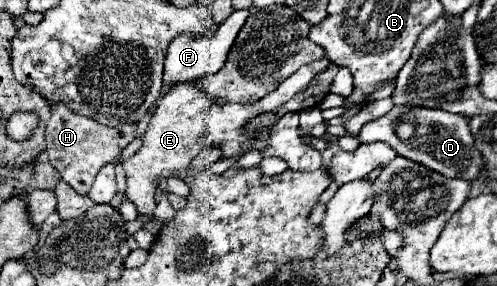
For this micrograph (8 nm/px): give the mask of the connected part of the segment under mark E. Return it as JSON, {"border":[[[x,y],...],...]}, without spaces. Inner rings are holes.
{"border":[[[320,58],[312,64],[302,66],[296,74],[288,76],[284,82],[280,82],[280,86],[270,92],[268,96],[264,96],[262,100],[256,100],[254,104],[236,104],[236,102],[228,102],[228,100],[212,100],[202,88],[198,88],[196,82],[180,82],[176,86],[172,86],[166,96],[160,100],[156,112],[152,114],[150,122],[148,122],[148,130],[142,138],[142,148],[130,156],[128,160],[124,160],[124,172],[126,172],[126,198],[130,202],[134,202],[134,206],[138,208],[138,212],[142,216],[150,216],[156,208],[156,200],[154,200],[154,190],[156,190],[156,178],[162,176],[164,170],[186,170],[192,162],[192,158],[198,156],[200,150],[204,148],[220,148],[222,156],[220,158],[234,158],[244,154],[244,148],[248,146],[246,152],[252,150],[264,150],[270,142],[270,134],[274,126],[266,126],[254,132],[244,132],[244,124],[264,112],[276,112],[284,102],[288,102],[294,94],[298,94],[300,90],[308,88],[308,84],[312,82],[312,78],[320,72],[324,72],[330,66],[328,58]]]}

